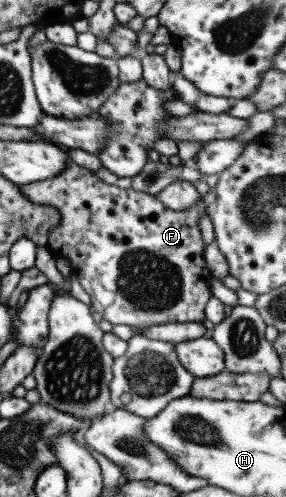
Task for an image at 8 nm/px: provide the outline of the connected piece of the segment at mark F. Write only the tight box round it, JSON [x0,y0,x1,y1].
[18,160,211,328]

